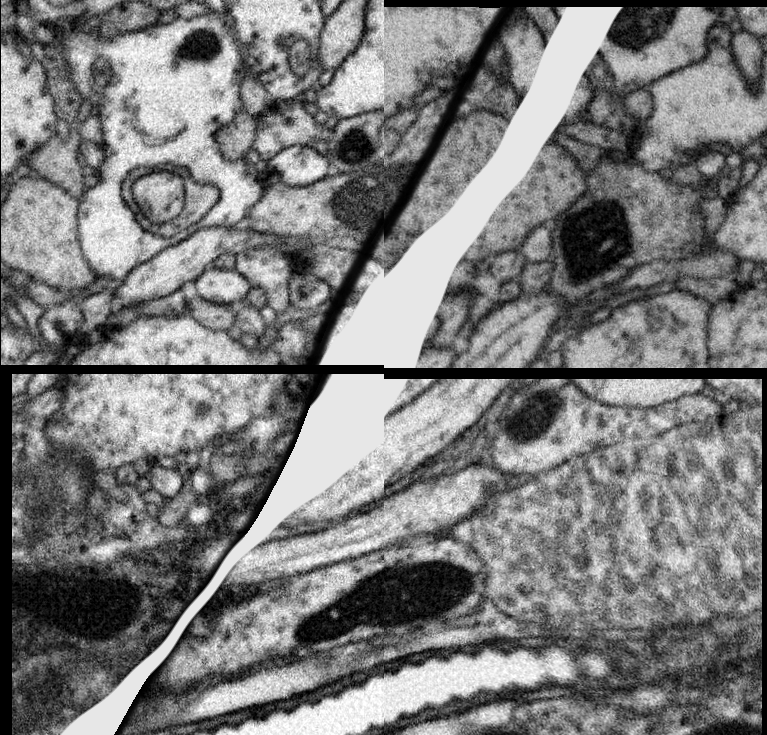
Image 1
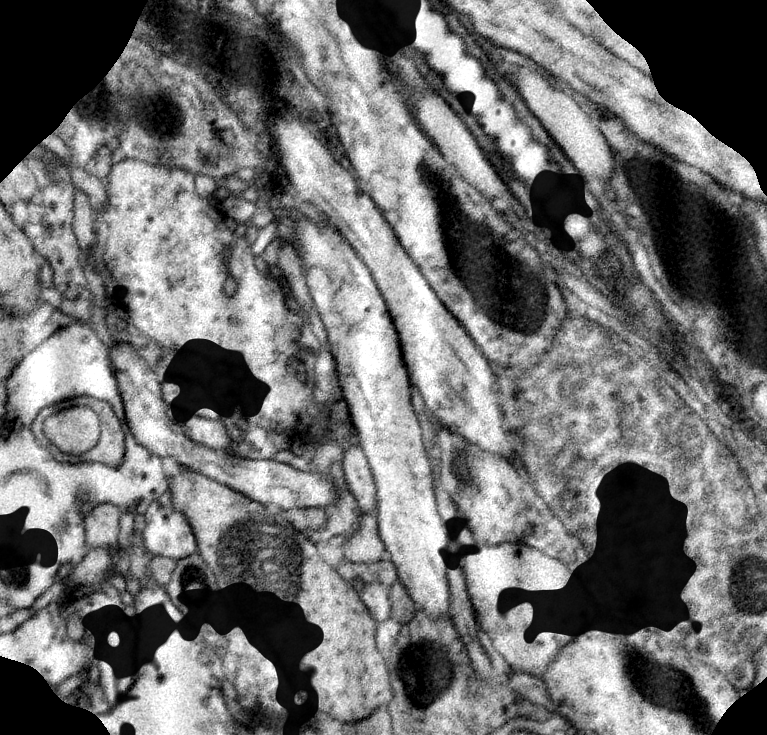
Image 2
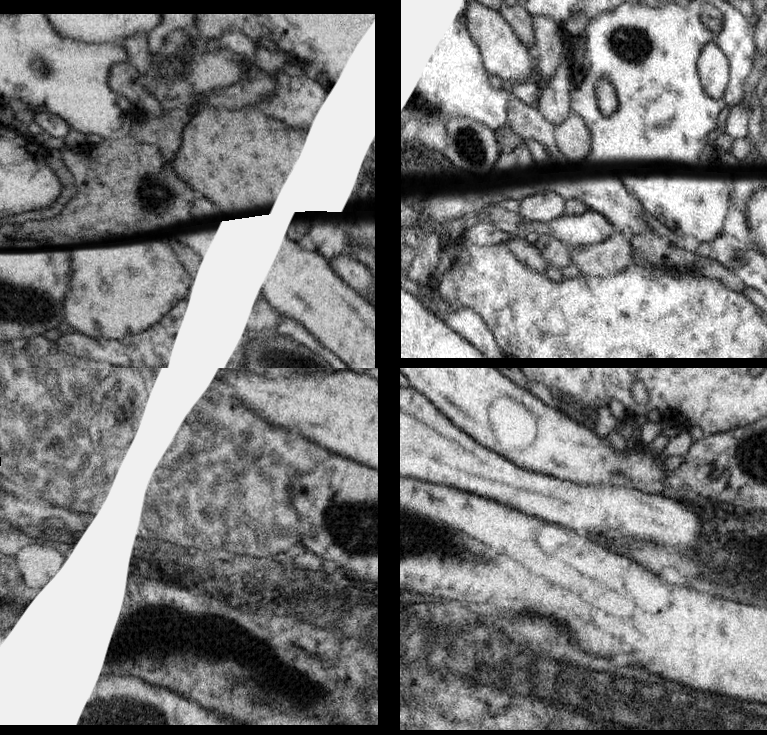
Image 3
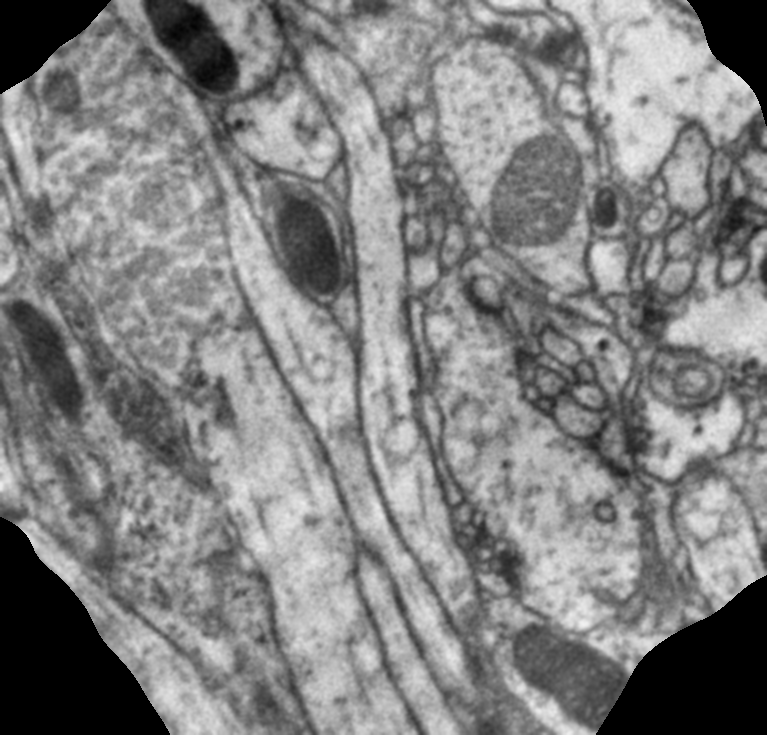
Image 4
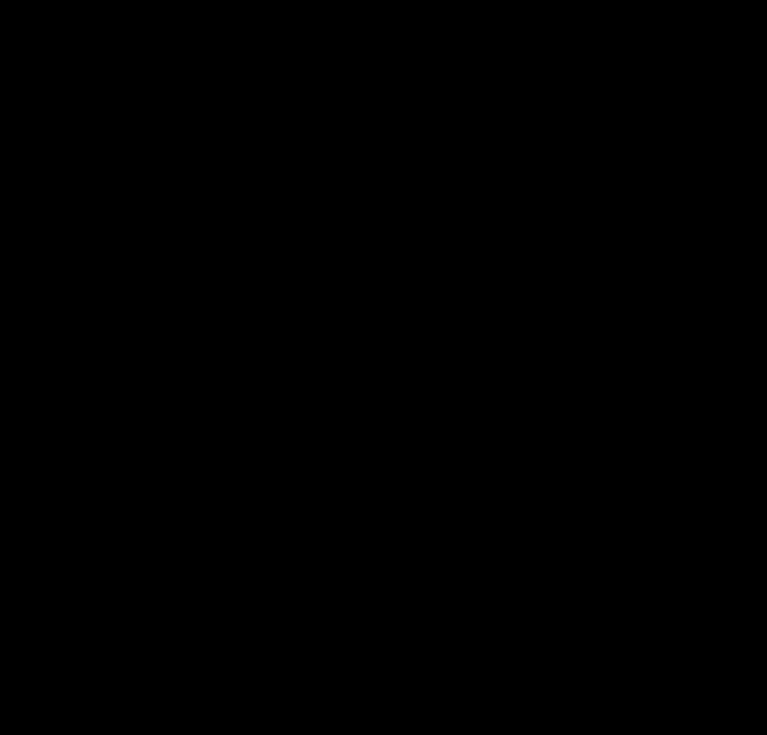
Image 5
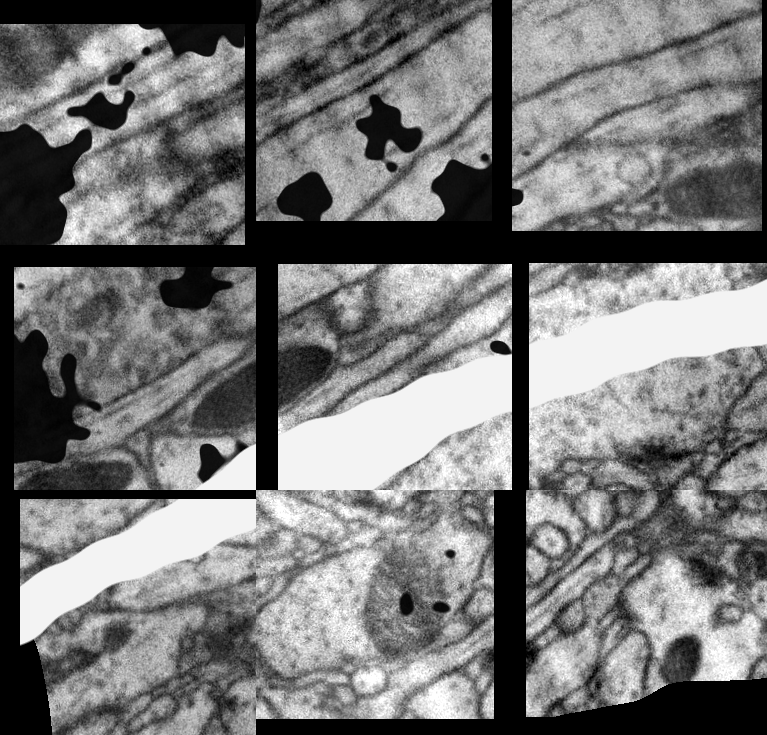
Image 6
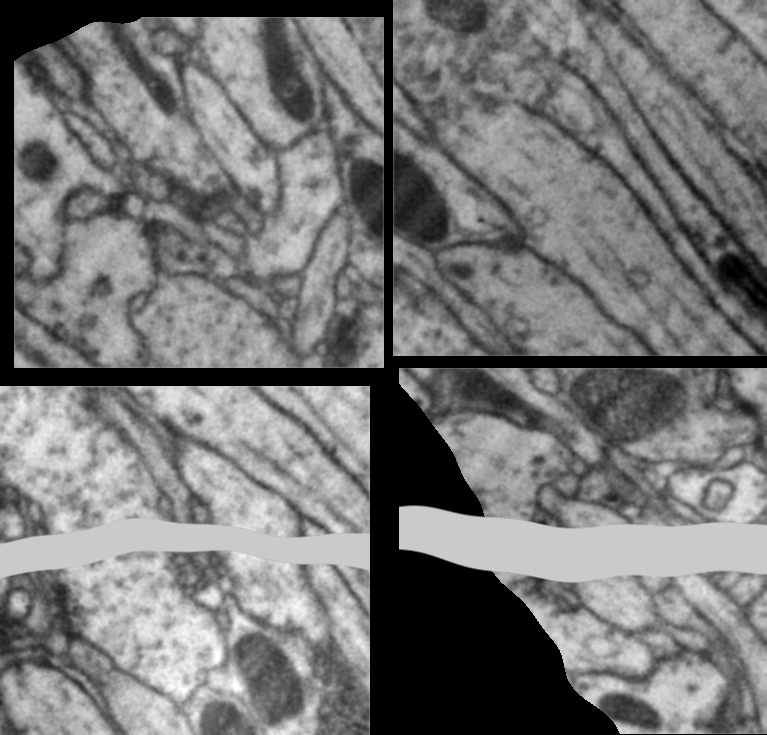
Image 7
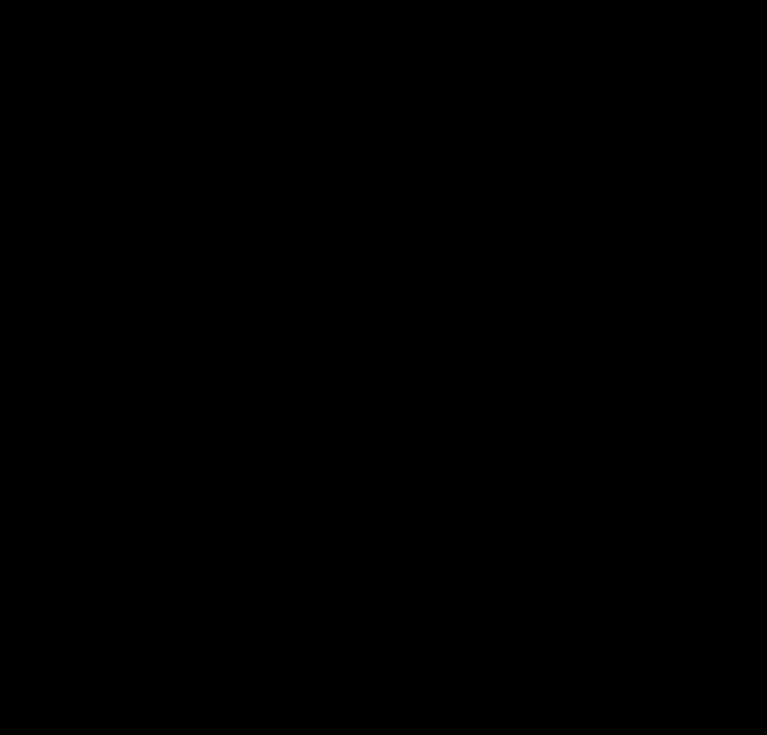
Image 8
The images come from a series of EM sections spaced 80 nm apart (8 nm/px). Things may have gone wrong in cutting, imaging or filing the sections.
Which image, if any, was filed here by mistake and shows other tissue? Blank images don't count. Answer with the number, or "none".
none

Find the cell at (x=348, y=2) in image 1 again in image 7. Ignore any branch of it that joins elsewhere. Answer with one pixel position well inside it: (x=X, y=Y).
(x=605, y=585)

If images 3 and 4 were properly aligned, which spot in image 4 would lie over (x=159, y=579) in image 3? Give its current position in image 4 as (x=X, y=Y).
(x=57, y=302)

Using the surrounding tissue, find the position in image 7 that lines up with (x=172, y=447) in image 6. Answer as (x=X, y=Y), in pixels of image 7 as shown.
(x=329, y=144)

